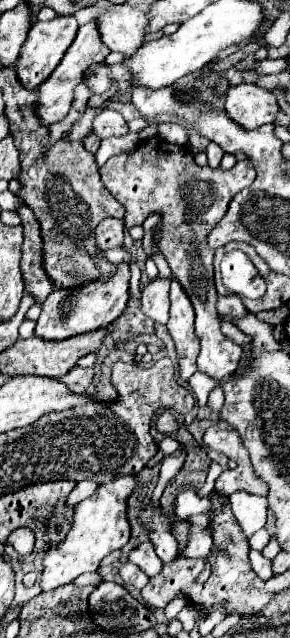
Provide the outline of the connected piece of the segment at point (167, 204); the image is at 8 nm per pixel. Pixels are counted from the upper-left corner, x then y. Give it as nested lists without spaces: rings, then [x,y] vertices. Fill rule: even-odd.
[[[153,136],[145,142],[139,142],[133,152],[109,158],[99,172],[105,188],[115,196],[117,202],[125,206],[125,228],[143,224],[145,218],[153,212],[161,214],[161,222],[157,224],[161,230],[157,246],[171,266],[173,276],[193,304],[195,334],[201,342],[197,366],[201,372],[217,380],[231,376],[237,370],[241,346],[225,338],[219,330],[221,320],[217,318],[215,310],[217,290],[213,282],[213,250],[209,248],[207,238],[199,238],[199,224],[205,224],[205,228],[213,228],[225,214],[229,200],[237,192],[253,184],[255,168],[251,160],[243,158],[231,170],[211,170],[209,166],[197,166],[189,150],[185,150],[183,146],[175,146],[165,142],[161,136]]]

